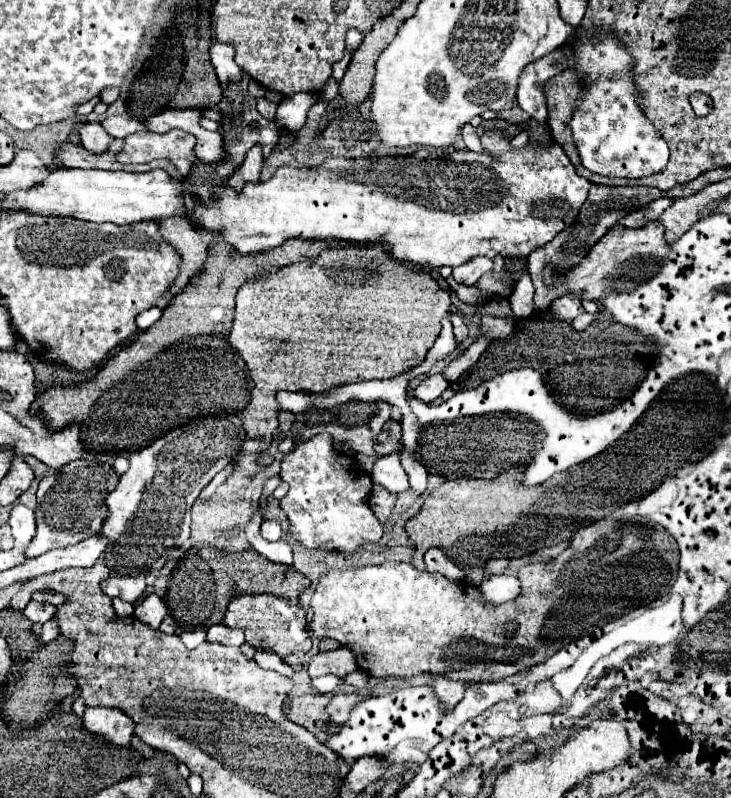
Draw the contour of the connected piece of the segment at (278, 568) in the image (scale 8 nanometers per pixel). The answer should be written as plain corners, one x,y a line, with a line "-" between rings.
196,546
184,554
180,564
172,572
164,602
168,606
170,616
178,622
182,630
196,630
196,628
208,630
212,624
224,620
230,598
236,598
238,594
258,592
282,598
298,598
308,586
310,580
302,576
298,570
270,562
256,550
220,556
210,546

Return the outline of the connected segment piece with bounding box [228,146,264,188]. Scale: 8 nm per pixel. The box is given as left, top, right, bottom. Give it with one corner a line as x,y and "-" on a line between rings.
252,146
246,152
246,158
244,158
242,166
238,166
238,170
234,170
234,174
228,178
228,184
232,188
238,188
238,186
244,186
246,182
258,182
262,164
264,164
262,148
260,146

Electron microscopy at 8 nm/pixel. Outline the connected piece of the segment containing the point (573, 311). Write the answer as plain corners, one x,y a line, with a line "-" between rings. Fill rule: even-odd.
570,294
570,296
562,296
562,298
556,298
550,306
552,314
556,314
558,320
574,320
576,316
580,316
584,312
582,304
580,304
580,296
576,294

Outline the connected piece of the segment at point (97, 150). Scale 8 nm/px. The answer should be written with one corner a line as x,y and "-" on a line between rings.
98,122
84,124
80,128
80,140
82,140
82,146
92,154
104,154
108,146
114,142
114,138

